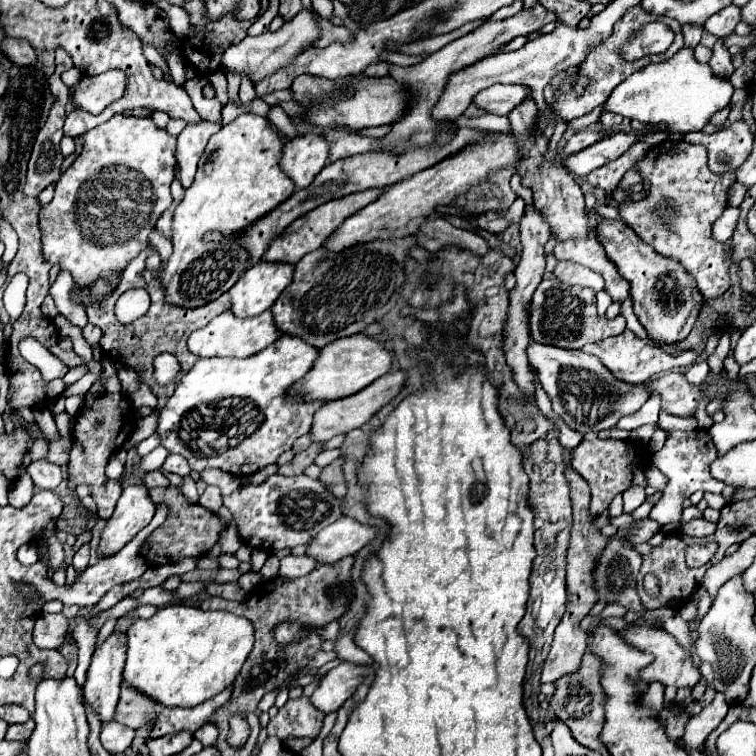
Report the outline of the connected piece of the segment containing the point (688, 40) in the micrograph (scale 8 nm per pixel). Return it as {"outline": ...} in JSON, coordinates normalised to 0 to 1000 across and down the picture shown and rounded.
{"outline":[[[907,30],[902,33],[902,46],[905,46],[905,60],[910,62],[921,62],[926,49],[931,44],[931,33],[918,33],[918,30]]]}

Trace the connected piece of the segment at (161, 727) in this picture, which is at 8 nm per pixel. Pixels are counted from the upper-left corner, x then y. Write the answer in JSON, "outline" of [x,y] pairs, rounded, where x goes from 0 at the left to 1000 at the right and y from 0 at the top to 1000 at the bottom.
{"outline":[[[302,909],[283,925],[265,930],[262,935],[220,935],[220,938],[214,938],[214,943],[209,946],[209,954],[204,954],[204,964],[201,964],[198,975],[214,975],[214,972],[233,970],[233,967],[257,970],[259,964],[265,964],[270,956],[278,954],[280,943],[286,938],[291,938],[304,925],[304,919],[307,919],[307,909]]]}

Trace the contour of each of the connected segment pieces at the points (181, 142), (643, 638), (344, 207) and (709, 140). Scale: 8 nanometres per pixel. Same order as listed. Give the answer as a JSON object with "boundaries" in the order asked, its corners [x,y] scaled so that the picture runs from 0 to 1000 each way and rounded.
{"boundaries":[[[[262,160],[262,163],[249,163],[243,173],[235,179],[235,194],[233,194],[233,213],[238,218],[238,239],[243,250],[249,250],[257,239],[259,218],[265,205],[270,202],[270,194],[275,184],[291,171],[294,165],[280,163],[280,160]]],[[[849,827],[849,829],[828,829],[823,835],[817,835],[817,840],[833,851],[839,858],[844,861],[854,861],[860,866],[865,866],[865,874],[860,877],[860,882],[852,882],[847,888],[847,898],[854,903],[862,901],[873,901],[878,906],[892,906],[892,909],[918,909],[926,901],[926,888],[918,882],[915,869],[905,864],[905,858],[894,851],[894,845],[881,837],[878,832],[865,832],[860,827]]],[[[505,247],[505,250],[484,250],[484,253],[474,253],[474,255],[450,261],[450,263],[439,263],[439,266],[434,266],[434,269],[418,274],[415,279],[410,279],[410,282],[405,282],[402,287],[392,290],[392,292],[381,300],[381,306],[376,306],[368,316],[362,316],[347,343],[349,343],[349,345],[376,345],[376,348],[386,348],[386,351],[394,348],[405,335],[418,332],[421,327],[426,327],[426,324],[434,319],[434,313],[437,313],[463,284],[468,284],[468,282],[476,279],[479,274],[489,271],[492,266],[497,266],[508,253],[511,253],[508,247]]],[[[984,160],[968,163],[944,179],[918,173],[905,179],[913,189],[929,189],[937,197],[937,221],[944,229],[974,226],[995,202],[995,176]]]]}

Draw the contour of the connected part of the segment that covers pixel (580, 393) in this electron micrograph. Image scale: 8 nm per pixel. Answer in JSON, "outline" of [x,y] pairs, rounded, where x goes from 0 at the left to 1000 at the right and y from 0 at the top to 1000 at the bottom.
{"outline":[[[701,454],[698,478],[712,491],[712,501],[730,530],[730,541],[746,560],[765,573],[791,573],[810,567],[823,549],[841,546],[857,528],[857,517],[849,509],[831,509],[817,501],[786,472],[762,462],[741,462],[733,456]]]}

